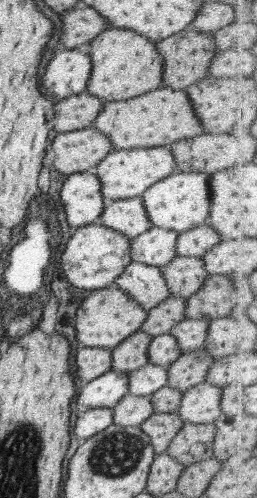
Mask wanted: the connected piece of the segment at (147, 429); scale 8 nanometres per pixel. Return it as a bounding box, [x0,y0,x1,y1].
[139,411,183,455]

